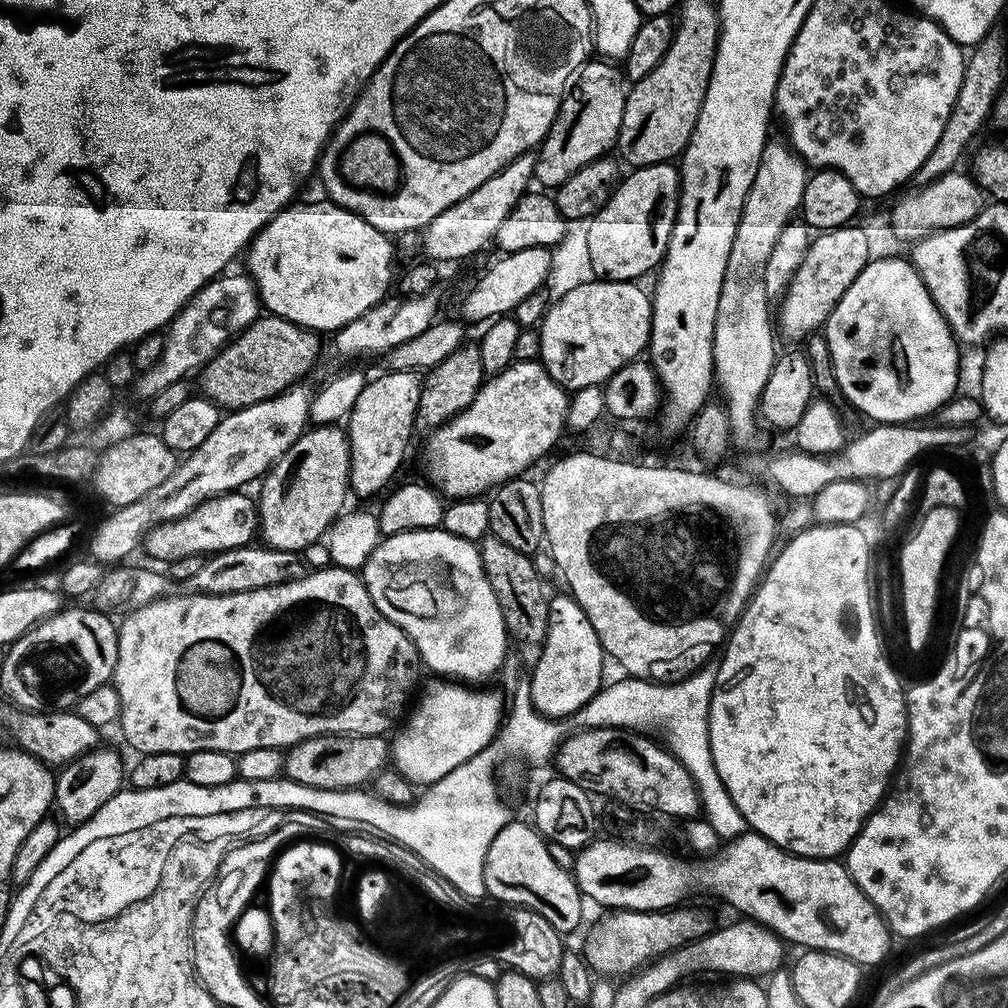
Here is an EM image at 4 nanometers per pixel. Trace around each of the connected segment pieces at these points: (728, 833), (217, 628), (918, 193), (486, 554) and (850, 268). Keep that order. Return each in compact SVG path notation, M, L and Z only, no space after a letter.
M700 668L693 676L677 684L651 684L648 678L623 678L617 684L601 687L586 706L576 711L575 727L582 728L626 728L644 734L661 732L668 751L680 759L682 766L690 770L690 778L700 791L700 806L703 819L714 826L721 841L731 842L749 831L746 818L730 798L722 778L718 778L718 766L714 766L714 754L710 750L708 733L708 711L712 692L716 689L716 668Z
M329 566L312 570L300 580L271 585L269 588L252 589L249 592L220 595L196 592L182 593L172 597L163 596L158 600L133 607L131 610L133 612L124 621L121 619L118 624L116 633L118 662L111 683L115 685L117 696L120 699L118 727L120 726L124 731L129 746L137 748L137 753L140 754L145 752L187 754L198 750L222 750L239 754L246 750L258 750L259 748L287 750L292 745L315 736L337 734L384 736L387 728L392 723L395 725L405 715L417 691L416 679L419 678L420 672L422 673L422 661L416 648L412 645L412 639L398 626L394 626L390 618L380 613L378 606L374 606L363 579L350 568Z
M953 170L936 181L911 190L896 205L890 208L894 234L900 242L915 242L934 232L957 228L973 220L982 207L982 191L971 175L963 176L960 170Z
M491 534L479 541L478 547L486 578L490 578L490 590L494 590L494 598L498 598L498 606L504 615L509 637L513 641L521 640L524 644L543 645L544 635L548 633L550 596L549 593L544 593L540 572L532 565L533 557L527 552L514 550L514 546L506 546L502 538Z
M860 226L821 231L806 250L802 264L798 266L787 292L779 301L779 335L784 335L788 340L804 342L812 333L819 333L827 325L828 315L834 310L842 294L850 290L854 278L858 278L858 274L862 274L862 270L868 265L868 253L866 237Z

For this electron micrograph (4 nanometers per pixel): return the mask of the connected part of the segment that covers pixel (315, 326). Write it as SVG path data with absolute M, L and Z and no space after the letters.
M293 202L287 208L283 208L271 222L263 228L252 239L252 243L246 249L248 256L247 275L251 276L256 283L256 291L260 293L260 303L273 316L281 316L284 320L289 320L299 324L301 328L307 328L317 334L335 333L337 329L344 328L350 322L354 322L362 314L366 314L373 306L384 300L389 295L388 287L393 287L394 276L392 280L392 264L394 265L394 244L385 233L380 232L370 222L366 222L358 214L340 207L339 204L325 202L325 204L300 204Z

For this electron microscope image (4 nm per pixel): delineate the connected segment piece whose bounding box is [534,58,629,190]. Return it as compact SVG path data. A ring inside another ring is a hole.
M592 58L576 73L565 91L550 130L538 145L535 183L544 190L555 190L566 178L578 174L590 162L607 156L616 148L622 126L622 110L626 110L629 85L625 73L604 58Z

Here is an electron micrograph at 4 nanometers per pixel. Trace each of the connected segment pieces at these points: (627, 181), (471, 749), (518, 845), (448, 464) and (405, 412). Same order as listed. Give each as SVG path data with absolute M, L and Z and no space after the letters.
M675 163L631 169L617 184L612 197L592 217L589 246L595 275L601 280L636 282L647 272L655 273L668 252L679 209L680 174Z
M448 678L433 681L424 693L419 693L421 696L420 701L419 696L415 701L416 709L414 704L399 725L400 733L390 740L391 763L413 786L438 782L446 778L450 770L477 756L492 743L506 712L506 700L504 704L503 698L496 692L475 692L472 689L475 687Z
M509 822L498 830L484 859L484 891L501 905L529 908L534 914L542 914L542 918L561 934L574 931L584 916L586 900L576 884L575 875L562 870L562 866L550 858L548 841L531 823Z
M516 360L509 364L507 368L502 369L496 376L488 376L478 390L477 396L470 402L468 408L462 410L439 428L432 430L427 439L425 439L429 439L424 444L424 468L428 471L428 477L426 477L427 483L435 488L436 491L440 493L441 497L447 498L449 501L471 500L491 493L493 490L499 488L500 485L507 482L507 480L515 480L523 477L525 473L527 473L524 471L526 471L531 464L538 463L539 460L559 442L560 435L566 432L569 401L569 393L558 382L554 382L554 378L550 378L550 374L539 360L531 360L530 362Z
M388 370L385 373L385 376L380 376L377 380L369 379L365 383L362 394L358 394L358 402L354 402L352 413L346 421L350 446L348 486L355 495L357 492L360 496L376 496L393 483L391 480L395 478L396 471L404 460L408 439L414 435L416 427L421 377L414 372Z

